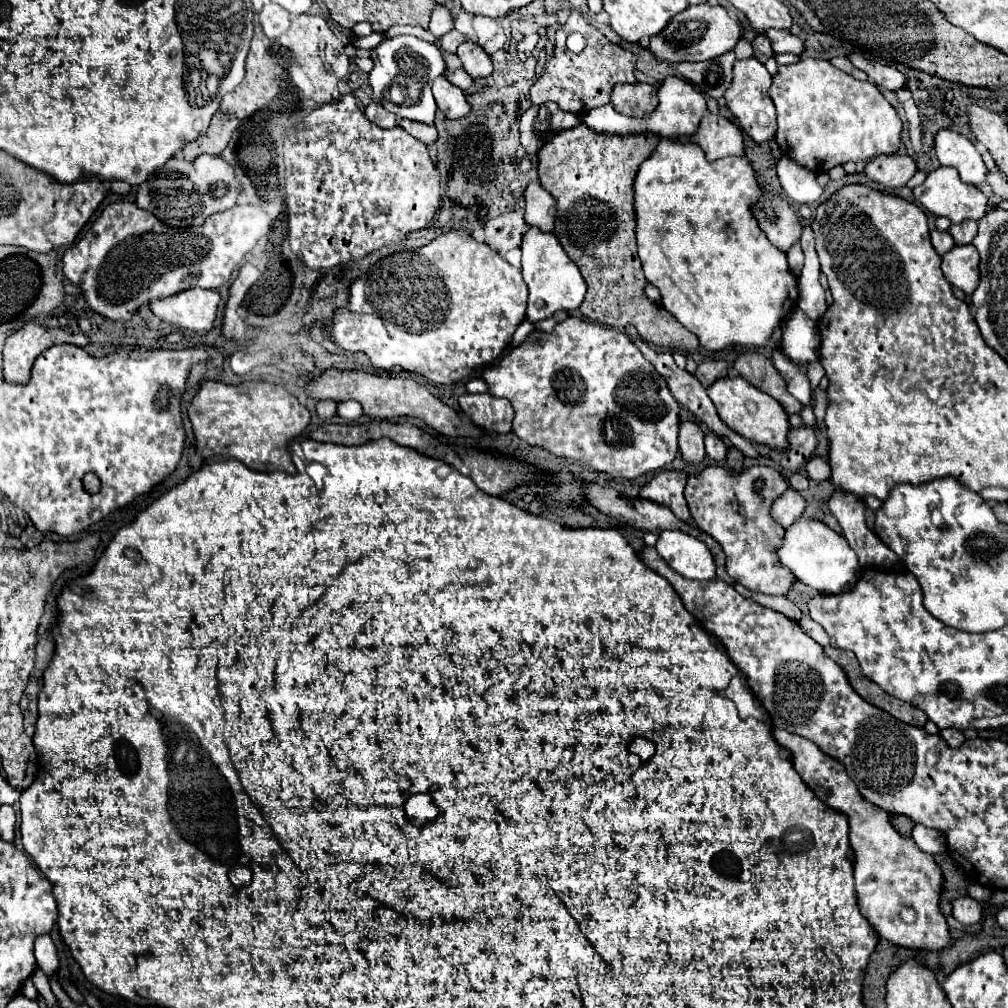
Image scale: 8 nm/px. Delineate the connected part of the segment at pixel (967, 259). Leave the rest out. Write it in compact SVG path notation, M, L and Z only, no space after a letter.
M955 245L941 257L943 275L953 287L959 287L965 295L971 295L979 285L979 253L973 245Z

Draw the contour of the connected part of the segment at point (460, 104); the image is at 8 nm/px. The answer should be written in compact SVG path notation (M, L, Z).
M443 75L433 81L433 97L437 101L439 111L447 119L463 119L471 113L471 105L465 99L465 93L451 85Z

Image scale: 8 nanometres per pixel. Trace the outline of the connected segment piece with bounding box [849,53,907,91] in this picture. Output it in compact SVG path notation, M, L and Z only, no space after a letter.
M851 53L849 59L857 69L865 71L869 75L869 79L875 81L879 87L885 87L889 91L899 91L899 89L903 89L907 85L905 75L893 65L883 65L883 63L865 59L863 55L857 55L857 53Z

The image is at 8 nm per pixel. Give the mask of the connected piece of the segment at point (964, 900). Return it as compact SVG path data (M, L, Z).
M959 897L953 901L953 917L963 925L973 925L981 921L983 905L971 897Z

